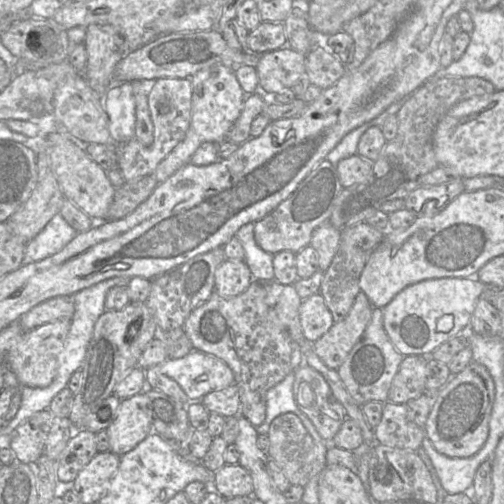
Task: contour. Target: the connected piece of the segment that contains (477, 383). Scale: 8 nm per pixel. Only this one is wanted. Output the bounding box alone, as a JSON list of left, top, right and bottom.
[423,360,495,458]

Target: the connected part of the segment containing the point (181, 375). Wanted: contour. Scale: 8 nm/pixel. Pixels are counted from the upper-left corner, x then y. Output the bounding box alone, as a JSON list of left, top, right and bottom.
[156,349,235,402]

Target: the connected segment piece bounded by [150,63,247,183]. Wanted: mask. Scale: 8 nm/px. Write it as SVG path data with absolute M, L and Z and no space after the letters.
M217 63L206 69L196 72L190 77L192 83L192 107L191 107L191 121L188 131L184 139L170 152L156 167L155 171L150 175L155 176L158 183L165 181L168 177L174 174L179 168L190 163L191 157L197 150L197 148L204 142L220 143L226 140L227 134L240 116L244 107L246 94L241 88L235 71Z

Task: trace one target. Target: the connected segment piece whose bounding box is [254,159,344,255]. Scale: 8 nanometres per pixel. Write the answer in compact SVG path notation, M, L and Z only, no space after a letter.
M327 159L322 160L287 199L255 222L255 240L259 247L275 255L284 250L297 253L310 245L314 230L330 221L334 205L343 188L337 165Z

